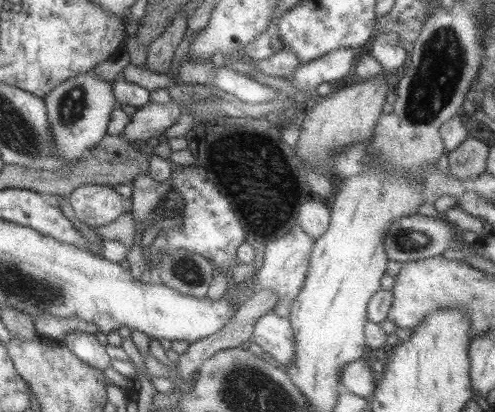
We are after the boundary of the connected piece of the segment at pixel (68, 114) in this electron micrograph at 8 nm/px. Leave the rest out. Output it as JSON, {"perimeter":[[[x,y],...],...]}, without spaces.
{"perimeter":[[[92,71],[69,78],[57,85],[43,99],[48,132],[58,151],[58,159],[79,160],[92,147],[98,145],[106,134],[110,113],[118,106],[110,81],[100,79]]]}

